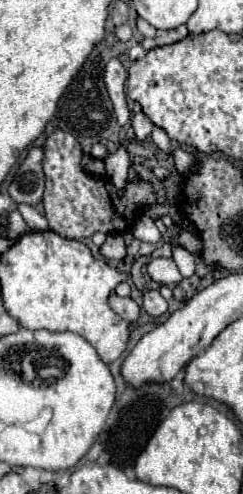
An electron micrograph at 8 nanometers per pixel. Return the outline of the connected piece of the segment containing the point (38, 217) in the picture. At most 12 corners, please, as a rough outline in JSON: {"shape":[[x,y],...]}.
{"shape":[[31,205],[17,209],[31,231],[47,229],[47,219]]}

